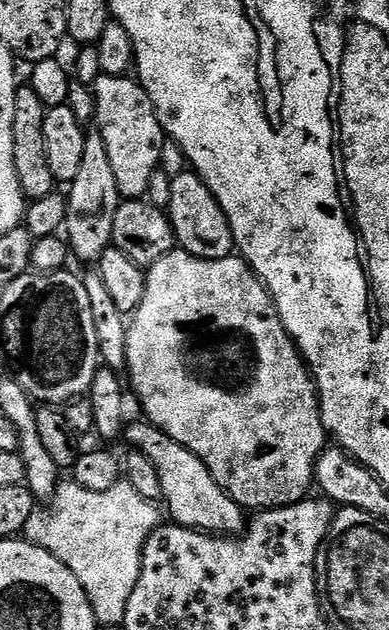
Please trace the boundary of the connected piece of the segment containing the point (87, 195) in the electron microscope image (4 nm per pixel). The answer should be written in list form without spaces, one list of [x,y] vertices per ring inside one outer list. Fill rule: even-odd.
[[[99,130],[89,131],[86,135],[86,151],[82,154],[78,174],[67,189],[66,199],[68,202],[66,240],[70,245],[71,255],[75,259],[77,256],[80,260],[99,261],[101,254],[112,243],[114,214],[118,214],[118,206],[122,203],[118,178],[114,178],[114,169],[110,167],[110,153],[106,150],[106,142],[102,142]]]

